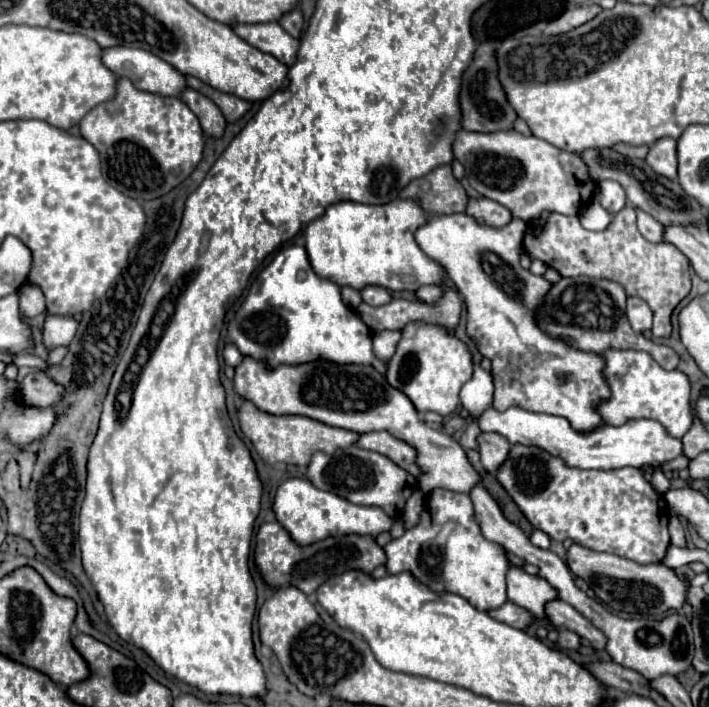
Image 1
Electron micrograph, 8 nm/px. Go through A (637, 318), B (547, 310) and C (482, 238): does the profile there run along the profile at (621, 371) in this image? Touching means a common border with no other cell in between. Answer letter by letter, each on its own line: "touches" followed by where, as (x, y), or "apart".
A: apart
B: touches (640, 350)
C: touches (606, 387)

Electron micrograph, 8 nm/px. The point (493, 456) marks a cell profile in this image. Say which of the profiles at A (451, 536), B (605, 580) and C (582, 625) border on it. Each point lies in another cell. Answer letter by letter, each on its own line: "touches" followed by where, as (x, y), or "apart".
A: apart
B: apart
C: apart

